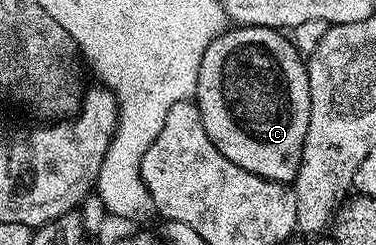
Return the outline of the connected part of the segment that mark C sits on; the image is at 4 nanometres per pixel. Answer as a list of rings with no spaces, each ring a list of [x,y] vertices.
[[[235,24],[218,34],[213,44],[205,48],[205,56],[201,56],[193,101],[201,112],[209,140],[213,140],[213,144],[217,144],[223,155],[237,164],[237,168],[245,168],[245,172],[253,172],[265,180],[294,183],[305,136],[309,132],[311,93],[304,55],[295,49],[294,42],[286,33],[264,26]]]

